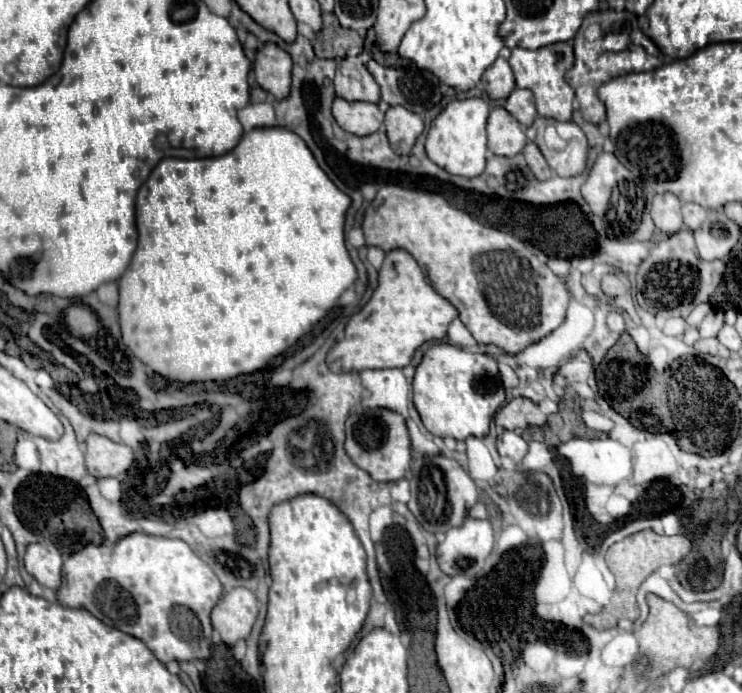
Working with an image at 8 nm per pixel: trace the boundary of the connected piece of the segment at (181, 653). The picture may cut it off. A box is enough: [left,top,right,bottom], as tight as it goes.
[63,532,223,664]

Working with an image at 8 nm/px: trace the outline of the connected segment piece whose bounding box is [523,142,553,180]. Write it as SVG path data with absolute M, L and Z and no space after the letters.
M529 142L529 144L523 148L523 156L525 156L529 168L533 170L533 174L535 174L539 180L547 180L547 178L553 176L553 170L551 170L549 164L545 162L545 158L543 158L543 154L541 154L541 150L537 148L535 142Z

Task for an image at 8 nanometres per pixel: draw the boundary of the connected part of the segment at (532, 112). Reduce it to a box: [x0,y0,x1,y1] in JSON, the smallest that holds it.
[505,88,537,126]

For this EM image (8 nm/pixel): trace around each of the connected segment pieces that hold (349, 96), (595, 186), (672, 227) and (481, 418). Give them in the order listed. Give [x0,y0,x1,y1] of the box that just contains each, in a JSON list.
[[335,58,379,102],[581,152,619,216],[651,194,683,234],[413,344,505,440]]

